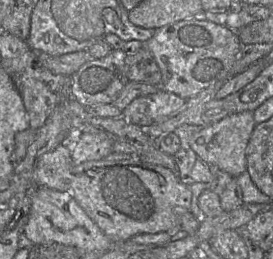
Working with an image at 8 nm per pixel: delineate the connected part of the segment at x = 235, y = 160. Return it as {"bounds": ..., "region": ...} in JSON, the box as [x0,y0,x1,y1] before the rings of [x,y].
{"bounds":[190,112,255,178],"region":[[[253,112],[232,114],[193,134],[190,147],[203,162],[237,178],[246,170],[246,148],[255,126]]]}

